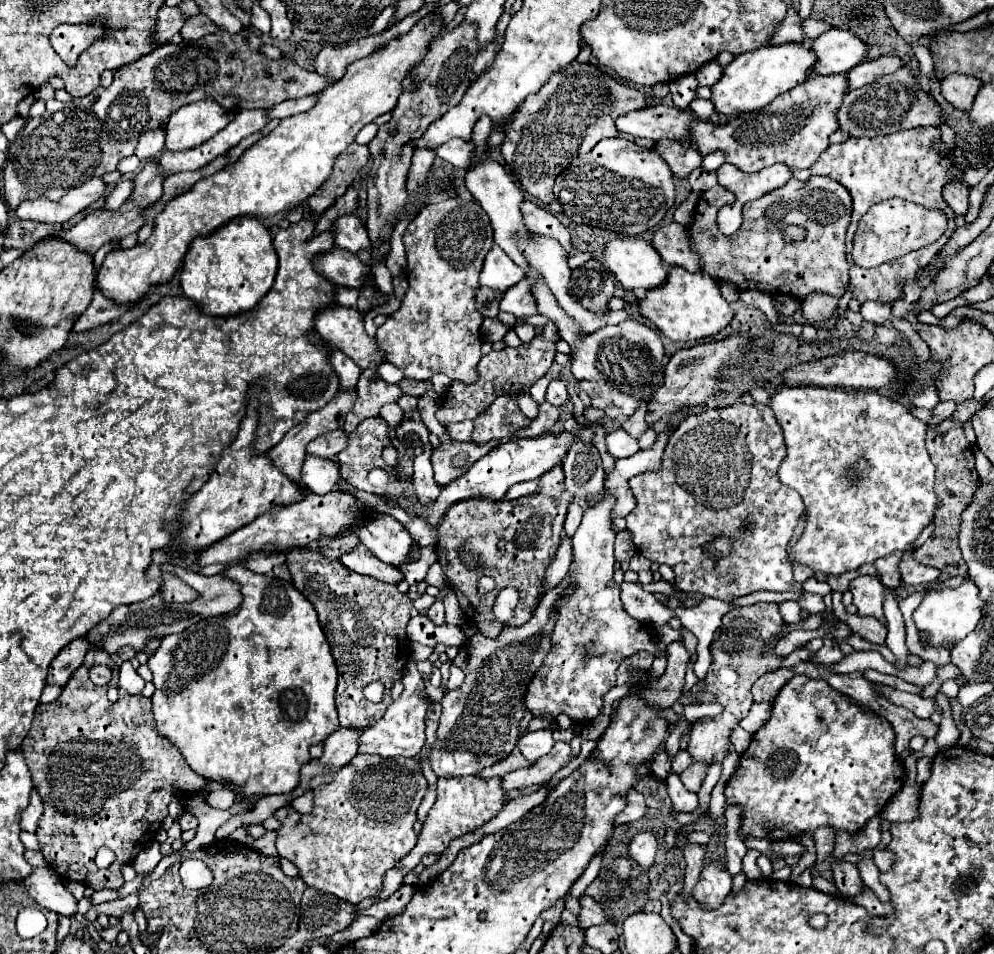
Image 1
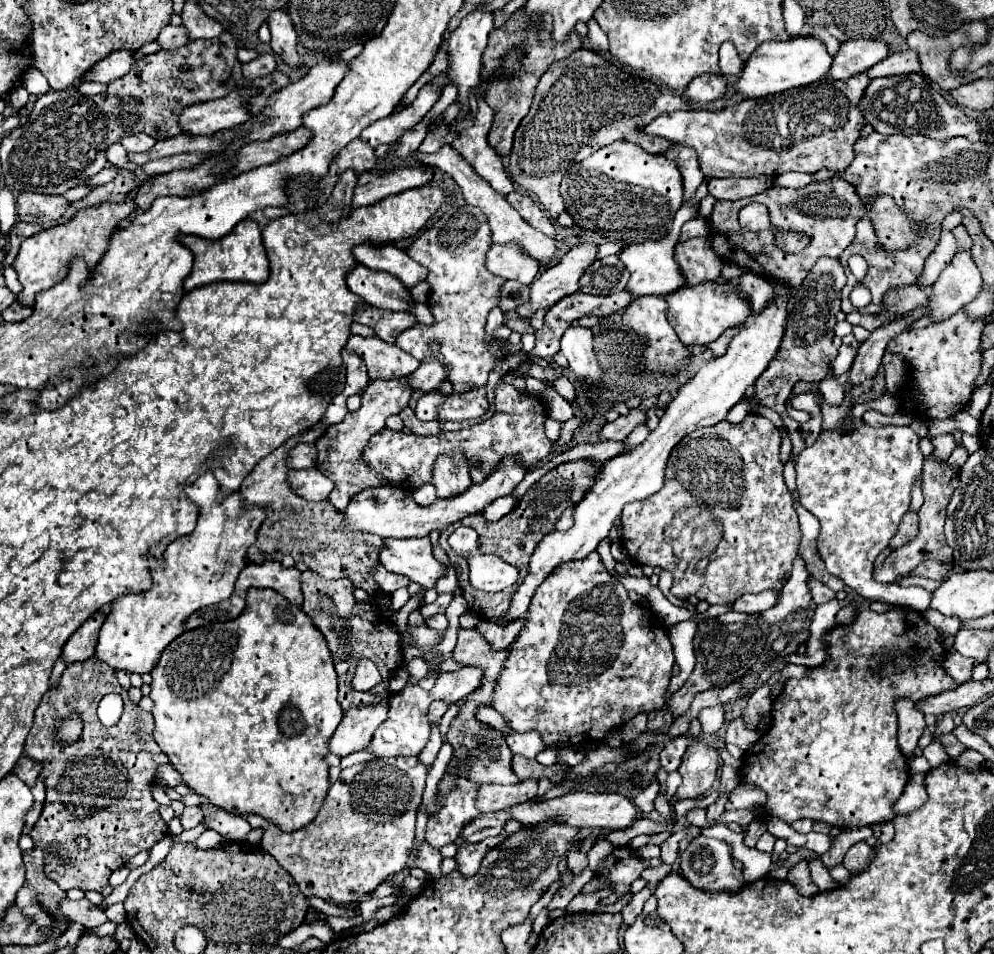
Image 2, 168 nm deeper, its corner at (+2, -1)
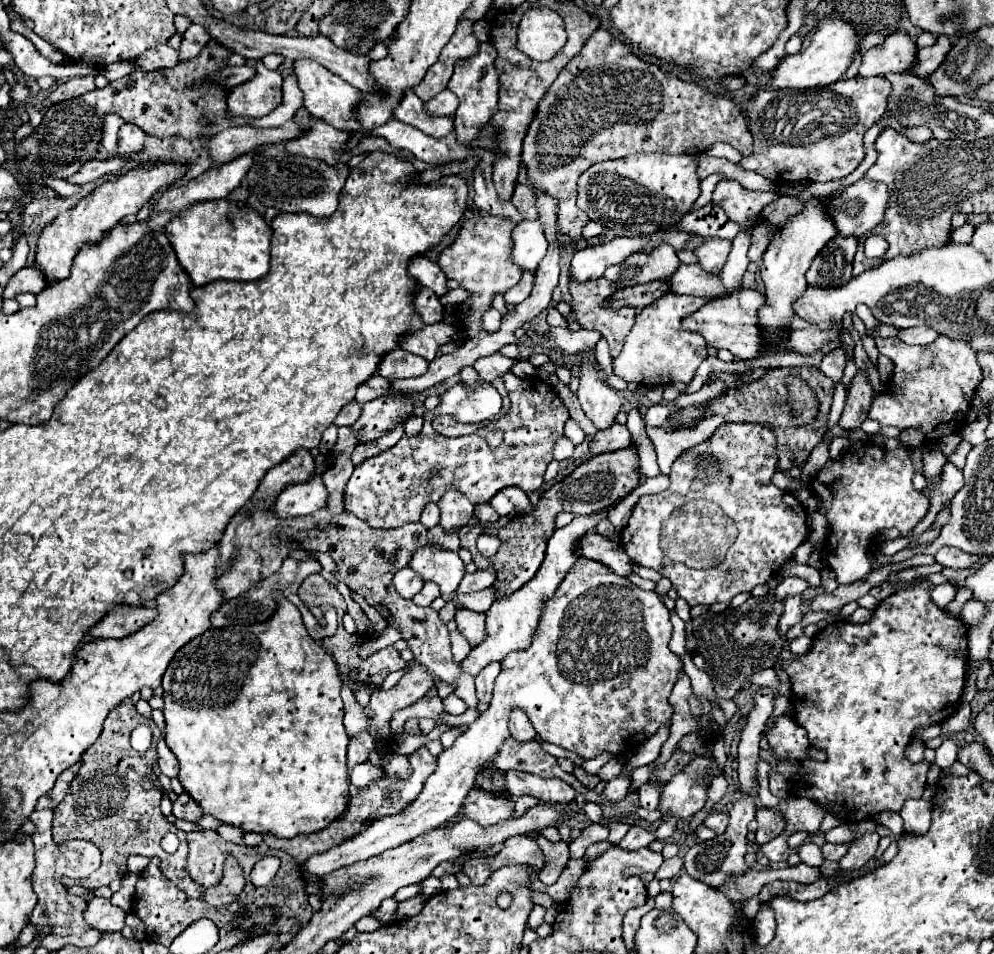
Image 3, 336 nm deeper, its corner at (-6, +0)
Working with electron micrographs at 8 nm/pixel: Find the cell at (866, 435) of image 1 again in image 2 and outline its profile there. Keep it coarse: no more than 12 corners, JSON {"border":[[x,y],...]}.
{"border":[[909,427],[827,431],[797,459],[827,571],[923,613],[871,577],[921,475]]}

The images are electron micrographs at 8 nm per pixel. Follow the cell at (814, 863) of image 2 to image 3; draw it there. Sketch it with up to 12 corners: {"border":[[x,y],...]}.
{"border":[[811,842],[799,846],[799,858],[819,868],[825,860],[821,848]]}

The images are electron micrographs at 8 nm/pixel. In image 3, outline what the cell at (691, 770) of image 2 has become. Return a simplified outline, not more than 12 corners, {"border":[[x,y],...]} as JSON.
{"border":[[693,758],[665,786],[659,810],[689,818],[707,802],[711,758]]}

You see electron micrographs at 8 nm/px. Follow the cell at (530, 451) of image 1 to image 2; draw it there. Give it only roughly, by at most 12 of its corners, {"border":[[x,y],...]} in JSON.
{"border":[[503,461],[485,485],[417,505],[411,493],[365,489],[347,527],[379,537],[427,537],[513,493],[527,471]]}

